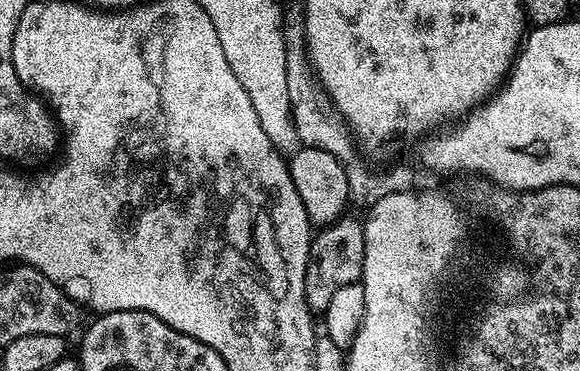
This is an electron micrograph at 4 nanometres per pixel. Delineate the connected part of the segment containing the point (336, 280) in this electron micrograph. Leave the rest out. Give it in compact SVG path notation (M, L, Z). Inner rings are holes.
M347 217L337 218L312 235L309 243L309 263L305 273L305 302L310 311L324 312L333 299L338 297L339 292L352 287L360 279L365 263L365 228L360 217Z

